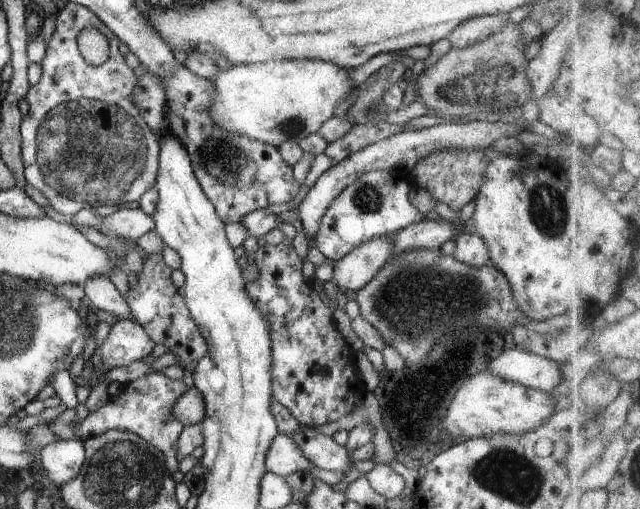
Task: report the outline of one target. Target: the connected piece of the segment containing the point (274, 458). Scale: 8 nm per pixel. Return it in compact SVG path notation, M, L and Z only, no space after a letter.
M280 433L274 438L269 448L265 468L271 473L287 477L295 472L301 471L311 474L312 478L319 478L325 484L337 484L346 475L345 472L325 471L317 468L310 460L303 456L303 452L290 435Z

